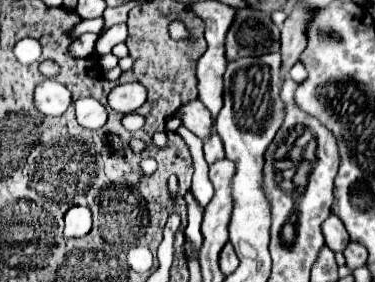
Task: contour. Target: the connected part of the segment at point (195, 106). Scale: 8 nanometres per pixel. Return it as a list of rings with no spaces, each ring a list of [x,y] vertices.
[[[199,99],[183,103],[177,113],[183,117],[183,125],[197,137],[207,139],[211,135],[211,113]]]

